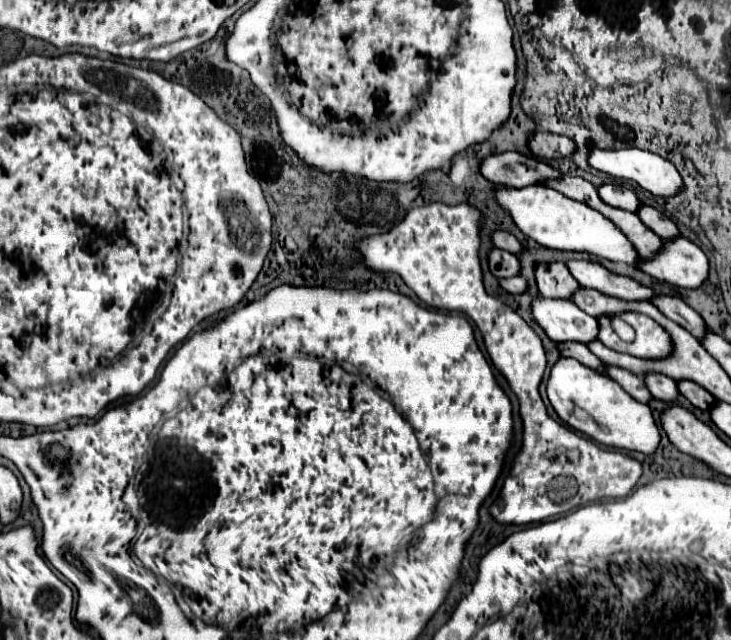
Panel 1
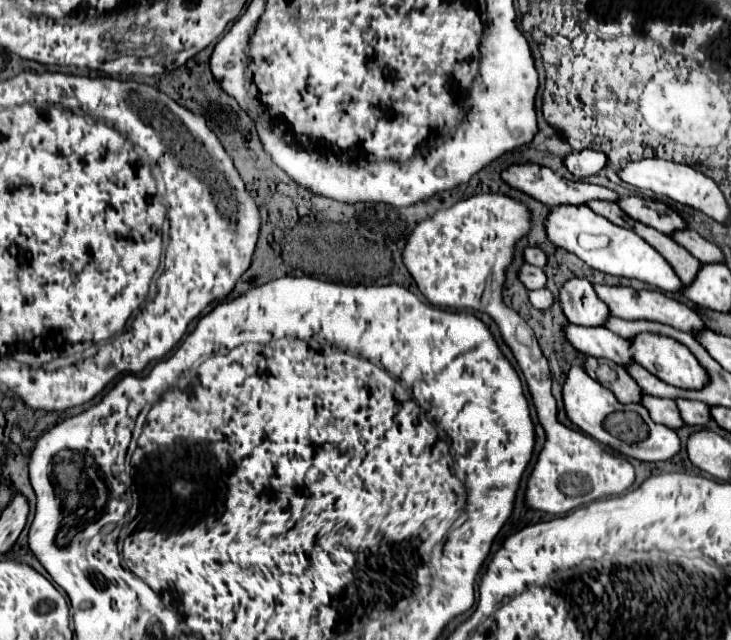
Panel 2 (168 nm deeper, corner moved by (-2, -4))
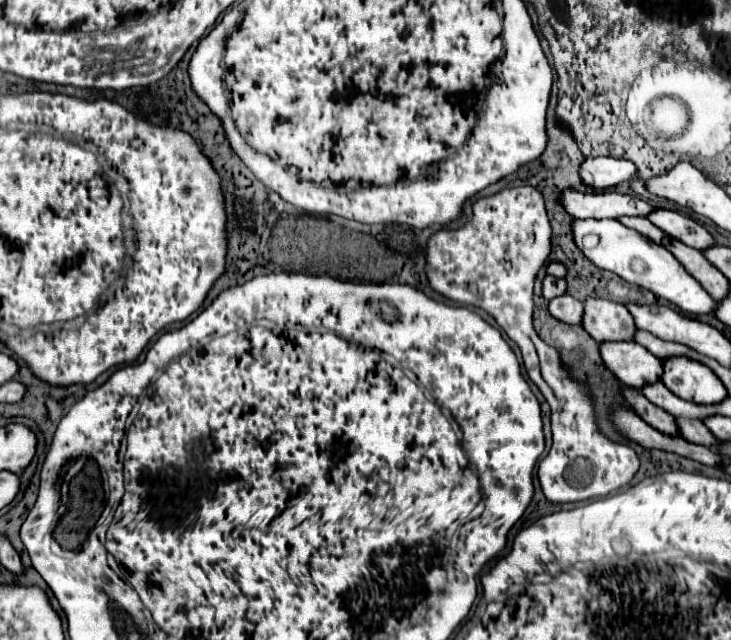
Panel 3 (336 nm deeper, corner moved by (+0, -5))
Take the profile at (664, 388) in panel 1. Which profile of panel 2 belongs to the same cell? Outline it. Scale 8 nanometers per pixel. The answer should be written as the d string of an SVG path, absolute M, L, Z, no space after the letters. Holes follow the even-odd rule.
M675 398L675 404L679 408L679 414L685 424L693 426L705 426L711 416L709 416L709 406L697 400L685 400L685 398Z

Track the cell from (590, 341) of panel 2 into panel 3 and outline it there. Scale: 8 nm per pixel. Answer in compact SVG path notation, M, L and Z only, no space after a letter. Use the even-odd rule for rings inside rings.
M603 343L601 355L605 365L633 389L643 389L661 379L663 361L639 343Z

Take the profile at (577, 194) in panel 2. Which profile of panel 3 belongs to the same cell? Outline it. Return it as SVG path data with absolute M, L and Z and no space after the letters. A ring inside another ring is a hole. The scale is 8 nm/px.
M563 191L561 203L569 215L577 219L619 219L619 217L647 217L655 211L653 205L641 197L621 193L579 193Z

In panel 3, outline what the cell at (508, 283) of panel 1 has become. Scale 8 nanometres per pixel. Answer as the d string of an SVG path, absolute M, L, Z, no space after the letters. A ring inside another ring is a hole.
M563 295L561 299L549 301L549 311L553 311L553 315L557 315L557 319L561 319L563 323L583 325L583 303L573 299L571 295Z

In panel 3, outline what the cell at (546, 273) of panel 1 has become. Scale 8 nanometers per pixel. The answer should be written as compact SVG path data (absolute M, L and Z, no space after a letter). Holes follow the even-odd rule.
M587 299L585 301L585 331L599 343L605 341L633 341L637 325L633 315L625 305L605 299Z

